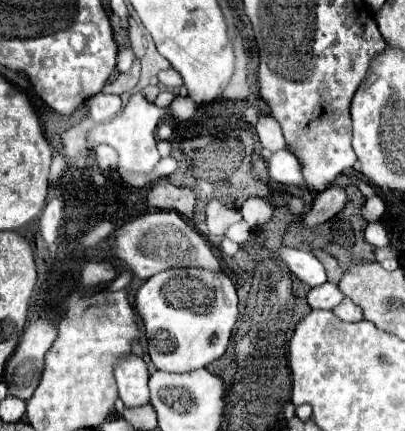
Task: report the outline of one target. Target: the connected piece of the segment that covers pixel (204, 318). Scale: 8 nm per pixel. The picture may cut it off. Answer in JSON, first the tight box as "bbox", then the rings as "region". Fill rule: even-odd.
{"bbox":[135,267,237,373],"region":[[[173,267],[153,275],[139,287],[135,307],[145,323],[151,361],[157,369],[169,373],[195,371],[219,359],[237,321],[235,283],[227,273],[207,269]],[[187,307],[199,307],[199,311]]]}

